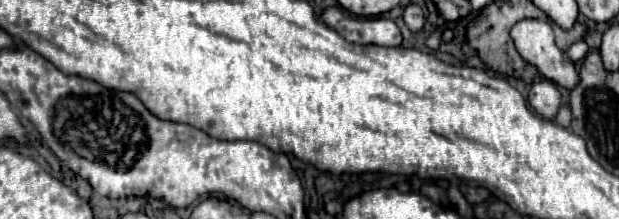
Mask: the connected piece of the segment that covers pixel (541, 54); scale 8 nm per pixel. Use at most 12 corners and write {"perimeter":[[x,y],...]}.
{"perimeter":[[549,22],[513,26],[517,52],[569,90],[577,70],[557,48]]}

